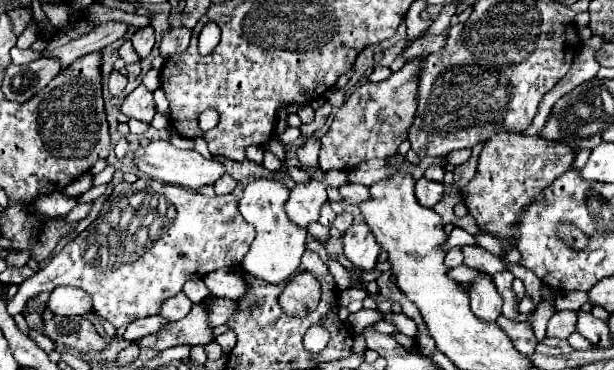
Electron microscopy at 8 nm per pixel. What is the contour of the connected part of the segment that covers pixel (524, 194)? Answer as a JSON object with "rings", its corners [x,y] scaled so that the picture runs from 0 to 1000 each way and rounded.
{"rings":[[[811,357],[801,378],[792,378],[779,422],[779,459],[772,481],[749,514],[756,551],[785,627],[805,632],[818,649],[818,676],[824,686],[831,670],[840,670],[840,605],[847,605],[847,584],[860,551],[866,551],[866,541],[873,541],[893,497],[925,465],[935,427],[938,411],[932,411],[922,389],[886,378],[883,368]]]}

